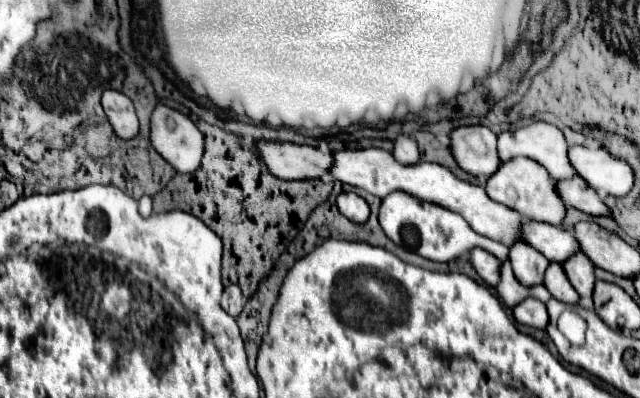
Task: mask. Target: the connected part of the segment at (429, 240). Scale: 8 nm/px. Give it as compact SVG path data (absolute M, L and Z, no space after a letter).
M408 192L388 194L382 200L378 220L380 220L382 230L386 232L386 236L392 242L396 242L398 246L412 250L424 258L436 260L436 262L456 260L458 256L466 254L468 250L472 250L476 246L486 248L494 256L500 256L502 262L508 258L508 246L472 232L472 228L466 224L466 220L458 212L452 212L448 208L440 208L438 204L428 204L426 200L416 200L416 196L408 196Z

